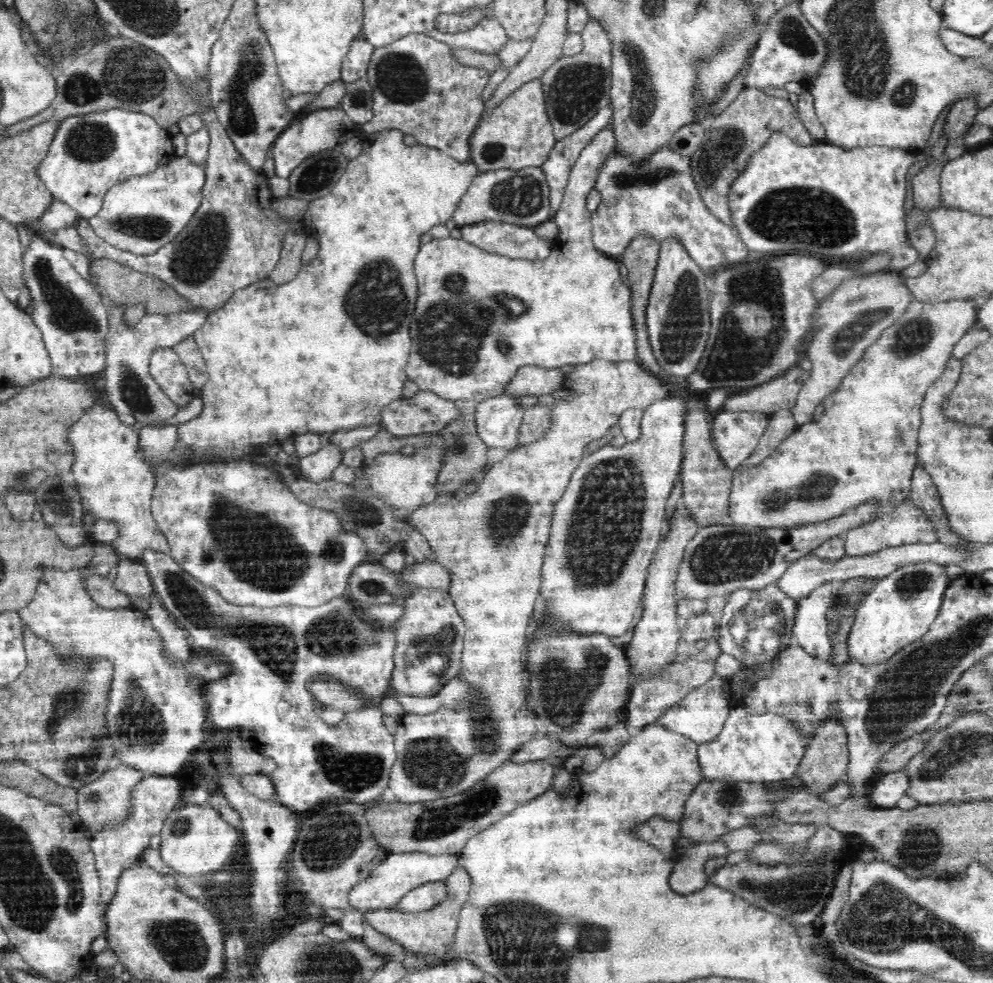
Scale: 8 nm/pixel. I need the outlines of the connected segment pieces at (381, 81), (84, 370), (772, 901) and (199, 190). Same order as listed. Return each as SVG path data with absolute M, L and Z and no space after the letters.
M412 33L385 47L375 48L366 79L373 90L373 119L361 126L361 135L390 129L410 134L420 145L438 147L465 163L470 159L469 139L483 116L483 90L491 73L456 61L449 44Z
M36 232L31 233L23 260L23 283L30 289L35 306L31 317L49 350L51 374L67 379L87 379L102 374L106 366L106 336L109 334L110 319L108 307L94 284L73 268L60 245L47 241Z
M831 826L819 827L814 836L802 843L802 854L796 864L769 866L744 859L736 864L726 863L715 874L708 877L708 883L733 892L753 907L764 909L782 917L792 926L813 923L826 906L834 889L840 868L838 860L844 846L844 832Z
M188 157L170 159L168 164L160 164L154 172L144 176L129 178L114 184L106 192L100 212L89 219L94 232L108 244L138 256L154 254L162 245L174 240L183 228L192 220L203 198L205 185L205 164L194 164Z

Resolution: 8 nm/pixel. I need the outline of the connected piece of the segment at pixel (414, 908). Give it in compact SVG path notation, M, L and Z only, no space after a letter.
M444 881L432 882L405 894L393 910L400 912L422 912L431 909L447 895Z

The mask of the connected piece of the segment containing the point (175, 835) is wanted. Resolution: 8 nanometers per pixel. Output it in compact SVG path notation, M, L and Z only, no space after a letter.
M208 804L181 805L168 816L160 834L159 854L162 860L172 870L186 876L202 876L222 870L222 866L232 856L238 839L243 839L238 838L238 831L224 822L220 813Z

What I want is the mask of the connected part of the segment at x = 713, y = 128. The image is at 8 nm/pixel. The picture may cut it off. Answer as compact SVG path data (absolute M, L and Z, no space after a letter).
M745 87L724 112L709 119L705 131L706 138L696 149L696 158L691 156L692 175L708 211L722 223L732 226L729 209L732 183L745 169L747 160L766 144L773 132L783 132L801 145L817 143L799 117L794 116L794 107L789 100L774 98L756 87Z

